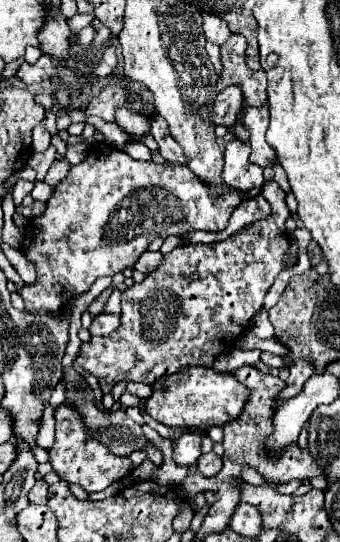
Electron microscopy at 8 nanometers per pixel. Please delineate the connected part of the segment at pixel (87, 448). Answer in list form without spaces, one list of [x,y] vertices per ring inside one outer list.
[[[63,402],[55,408],[55,444],[49,448],[49,462],[53,466],[53,472],[61,480],[69,484],[79,484],[87,494],[105,490],[113,482],[125,478],[135,468],[135,464],[129,458],[115,456],[99,440],[85,434],[83,416],[79,416],[79,412],[71,408],[69,402]]]

